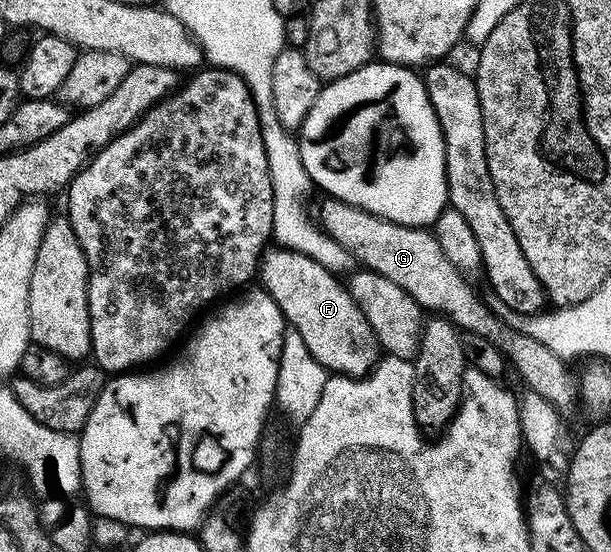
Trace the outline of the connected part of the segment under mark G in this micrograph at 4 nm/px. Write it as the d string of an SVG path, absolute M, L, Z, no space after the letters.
M336 197L322 198L321 219L319 226L362 268L395 281L399 289L407 289L419 306L429 313L436 313L440 318L450 319L462 332L487 337L500 347L508 364L517 369L525 381L524 386L530 391L539 393L548 403L558 409L566 409L579 399L579 383L569 372L570 366L564 359L535 341L532 337L515 332L496 318L486 302L473 292L465 281L466 276L458 270L443 253L432 230L424 227L408 227L381 219L365 211L364 206L352 207L349 203L339 201Z

